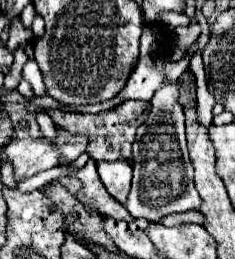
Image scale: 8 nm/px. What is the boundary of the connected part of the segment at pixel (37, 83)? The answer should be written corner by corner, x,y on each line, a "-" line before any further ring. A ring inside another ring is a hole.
29,59
29,61
25,63
25,67
23,67
23,79
31,83
31,87
33,87
33,91
35,91
37,97
43,97
43,95
45,95
45,83
43,83
43,79
41,79
41,71
39,71
35,65
37,65
37,63
35,63
33,59

